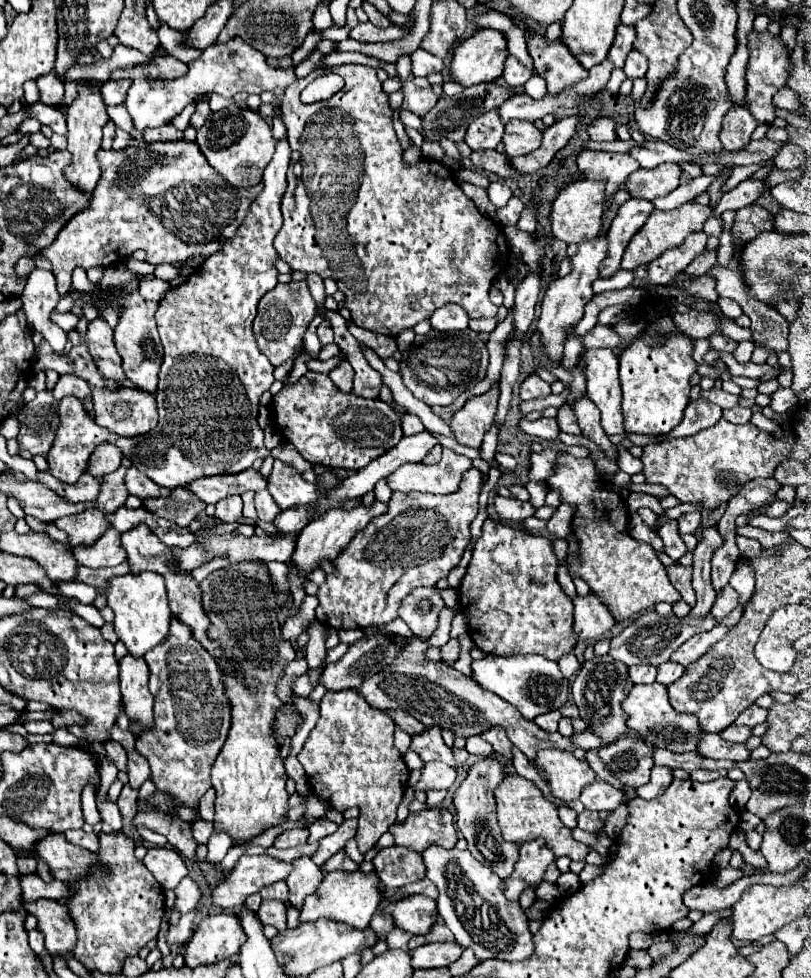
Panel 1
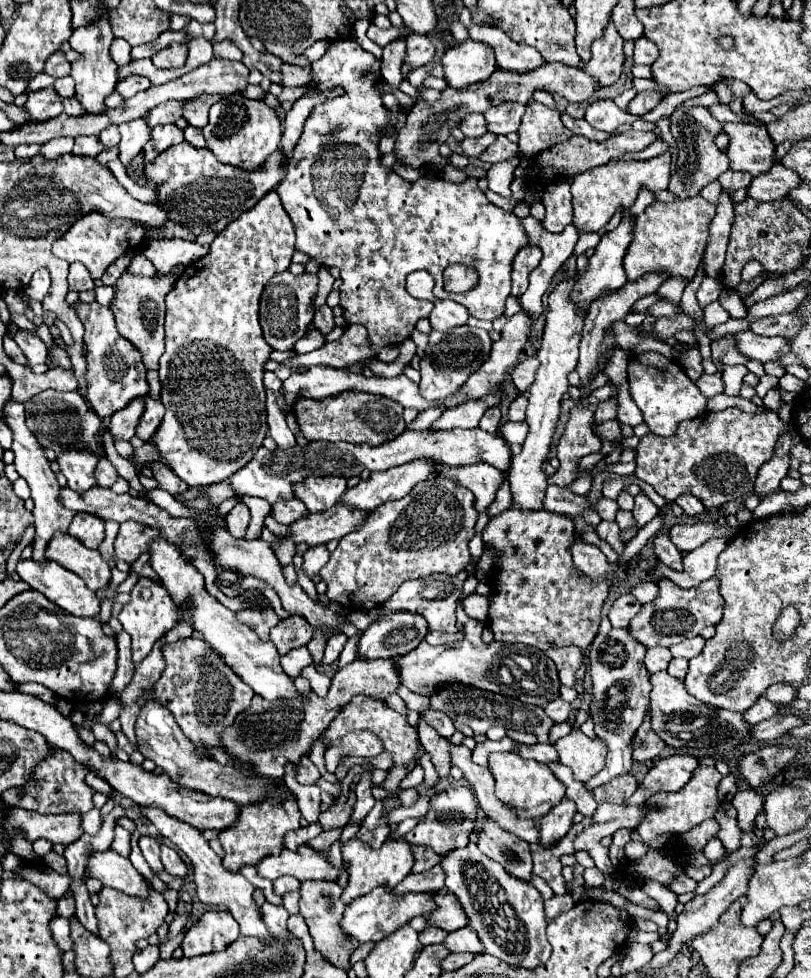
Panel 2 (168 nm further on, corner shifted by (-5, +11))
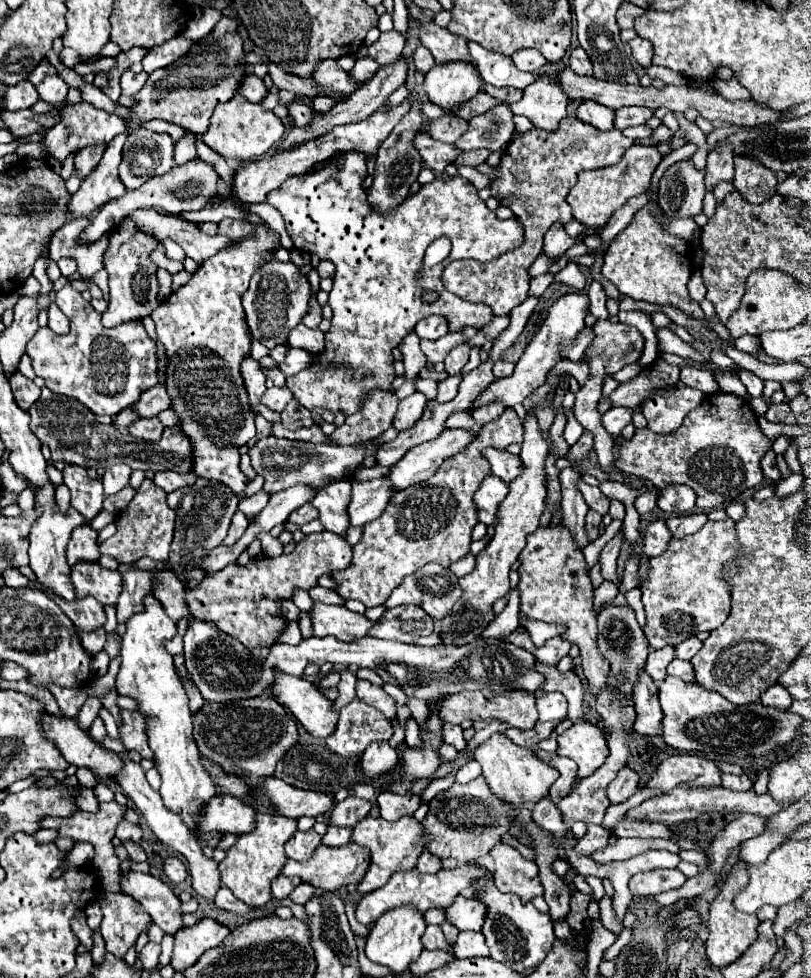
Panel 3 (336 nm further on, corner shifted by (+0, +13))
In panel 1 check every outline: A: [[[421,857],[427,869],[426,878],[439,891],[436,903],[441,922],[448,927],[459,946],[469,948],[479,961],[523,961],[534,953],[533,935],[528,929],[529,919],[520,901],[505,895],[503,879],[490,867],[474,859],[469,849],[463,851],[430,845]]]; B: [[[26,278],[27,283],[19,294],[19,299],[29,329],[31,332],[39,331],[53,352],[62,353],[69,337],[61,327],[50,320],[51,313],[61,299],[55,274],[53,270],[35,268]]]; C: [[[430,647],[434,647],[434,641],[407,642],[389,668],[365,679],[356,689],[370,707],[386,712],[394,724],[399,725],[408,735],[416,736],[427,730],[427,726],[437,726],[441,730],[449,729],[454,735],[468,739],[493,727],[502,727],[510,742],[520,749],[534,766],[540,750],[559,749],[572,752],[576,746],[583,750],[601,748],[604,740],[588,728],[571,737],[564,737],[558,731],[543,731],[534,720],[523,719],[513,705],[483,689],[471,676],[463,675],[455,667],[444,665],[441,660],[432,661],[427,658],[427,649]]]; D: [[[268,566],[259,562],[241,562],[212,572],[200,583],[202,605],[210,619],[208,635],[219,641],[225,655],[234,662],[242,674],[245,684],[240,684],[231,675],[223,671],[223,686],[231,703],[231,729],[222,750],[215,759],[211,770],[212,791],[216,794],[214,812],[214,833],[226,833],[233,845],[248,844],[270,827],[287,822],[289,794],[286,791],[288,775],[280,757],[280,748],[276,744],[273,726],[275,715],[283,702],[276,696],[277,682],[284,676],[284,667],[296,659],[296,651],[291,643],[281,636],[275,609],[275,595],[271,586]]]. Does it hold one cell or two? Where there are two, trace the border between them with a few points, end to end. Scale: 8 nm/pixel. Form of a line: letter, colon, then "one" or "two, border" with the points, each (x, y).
A: one
B: one
C: two, border (384, 711), (387, 709), (405, 710), (427, 725)
D: one

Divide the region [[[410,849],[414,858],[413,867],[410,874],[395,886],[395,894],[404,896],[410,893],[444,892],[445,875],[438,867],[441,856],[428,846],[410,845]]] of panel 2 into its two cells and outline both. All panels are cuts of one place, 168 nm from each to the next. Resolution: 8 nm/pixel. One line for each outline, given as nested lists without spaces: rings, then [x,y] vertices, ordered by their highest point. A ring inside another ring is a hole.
[[[410,845],[410,849],[414,858],[410,873],[423,873],[431,870],[441,860],[441,856],[432,852],[428,846]]]
[[[438,865],[423,873],[410,873],[394,888],[395,894],[404,896],[410,893],[444,892],[445,875]]]

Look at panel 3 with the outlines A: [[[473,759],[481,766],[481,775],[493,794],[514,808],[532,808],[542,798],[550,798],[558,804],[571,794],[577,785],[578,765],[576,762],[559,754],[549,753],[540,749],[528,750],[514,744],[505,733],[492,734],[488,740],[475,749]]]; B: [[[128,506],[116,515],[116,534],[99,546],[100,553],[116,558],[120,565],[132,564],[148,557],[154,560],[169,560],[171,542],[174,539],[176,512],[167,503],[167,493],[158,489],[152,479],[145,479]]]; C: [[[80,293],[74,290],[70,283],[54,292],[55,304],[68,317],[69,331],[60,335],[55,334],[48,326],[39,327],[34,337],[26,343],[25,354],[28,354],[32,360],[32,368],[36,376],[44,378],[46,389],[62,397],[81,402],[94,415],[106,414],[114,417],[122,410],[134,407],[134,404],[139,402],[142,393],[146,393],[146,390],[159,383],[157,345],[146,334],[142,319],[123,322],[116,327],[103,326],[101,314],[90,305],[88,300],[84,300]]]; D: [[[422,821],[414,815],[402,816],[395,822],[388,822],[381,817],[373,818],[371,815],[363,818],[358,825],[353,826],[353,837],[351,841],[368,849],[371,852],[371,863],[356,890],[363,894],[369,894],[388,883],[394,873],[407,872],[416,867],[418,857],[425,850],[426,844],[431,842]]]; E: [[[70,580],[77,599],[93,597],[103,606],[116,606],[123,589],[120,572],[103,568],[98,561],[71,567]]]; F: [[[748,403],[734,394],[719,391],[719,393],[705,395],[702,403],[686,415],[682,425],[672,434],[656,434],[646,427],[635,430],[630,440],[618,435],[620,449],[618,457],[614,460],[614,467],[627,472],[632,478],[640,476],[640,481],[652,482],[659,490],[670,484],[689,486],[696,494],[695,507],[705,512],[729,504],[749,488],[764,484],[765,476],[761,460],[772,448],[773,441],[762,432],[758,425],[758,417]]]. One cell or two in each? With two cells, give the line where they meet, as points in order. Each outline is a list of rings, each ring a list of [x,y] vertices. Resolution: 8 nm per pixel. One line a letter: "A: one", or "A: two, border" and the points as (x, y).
A: two, border (535, 750), (534, 753), (558, 773), (558, 778), (549, 787), (549, 796)
B: one
C: one
D: one
E: one
F: one

